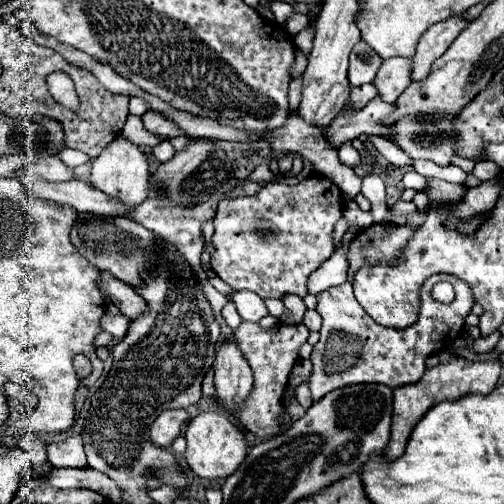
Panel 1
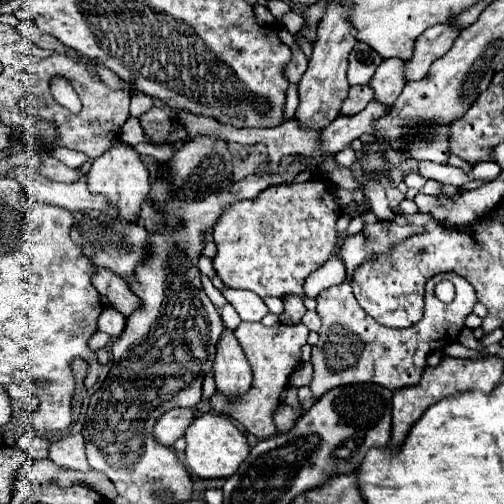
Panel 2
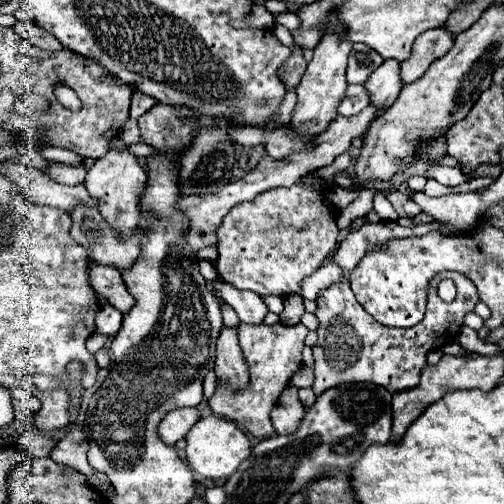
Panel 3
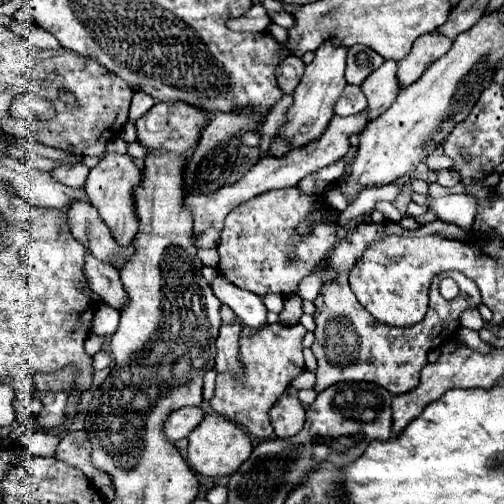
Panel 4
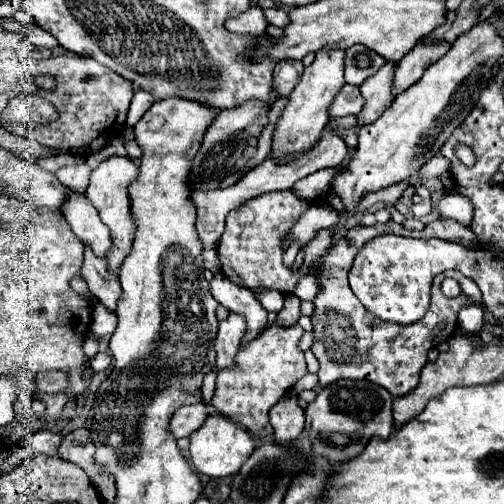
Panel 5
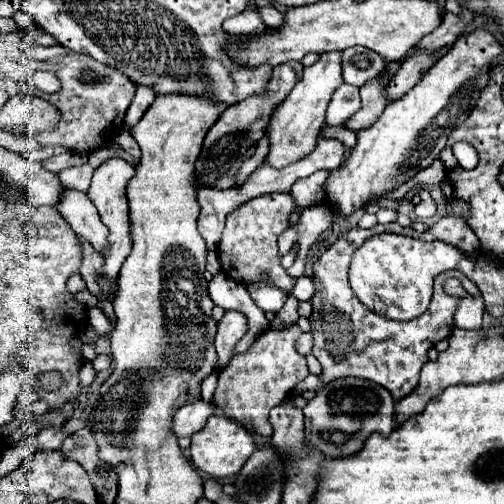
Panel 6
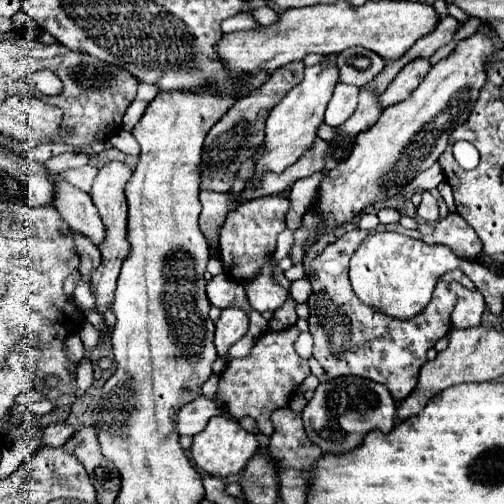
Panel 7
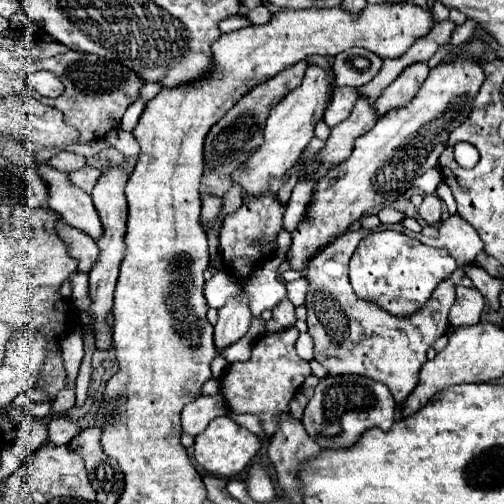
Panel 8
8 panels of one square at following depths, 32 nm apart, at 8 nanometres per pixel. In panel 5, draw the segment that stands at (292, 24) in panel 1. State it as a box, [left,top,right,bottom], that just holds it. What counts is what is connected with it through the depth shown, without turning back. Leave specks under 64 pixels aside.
[264,8,290,28]

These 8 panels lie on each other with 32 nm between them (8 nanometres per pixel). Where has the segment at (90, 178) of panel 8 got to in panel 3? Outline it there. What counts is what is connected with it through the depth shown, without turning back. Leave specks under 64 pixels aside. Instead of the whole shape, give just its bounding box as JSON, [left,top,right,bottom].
[42,162,86,184]

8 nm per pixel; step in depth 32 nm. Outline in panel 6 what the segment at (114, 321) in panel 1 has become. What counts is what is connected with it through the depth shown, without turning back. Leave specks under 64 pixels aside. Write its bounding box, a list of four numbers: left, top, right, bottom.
[88,306,114,336]

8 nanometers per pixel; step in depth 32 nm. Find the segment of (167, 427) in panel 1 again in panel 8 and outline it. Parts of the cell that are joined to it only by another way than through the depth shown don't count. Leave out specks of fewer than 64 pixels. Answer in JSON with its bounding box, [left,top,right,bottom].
[180,394,228,434]

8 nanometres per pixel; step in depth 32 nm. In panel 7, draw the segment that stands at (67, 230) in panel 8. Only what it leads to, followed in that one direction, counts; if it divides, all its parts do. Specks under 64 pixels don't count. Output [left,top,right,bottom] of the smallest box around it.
[74,232,100,286]

